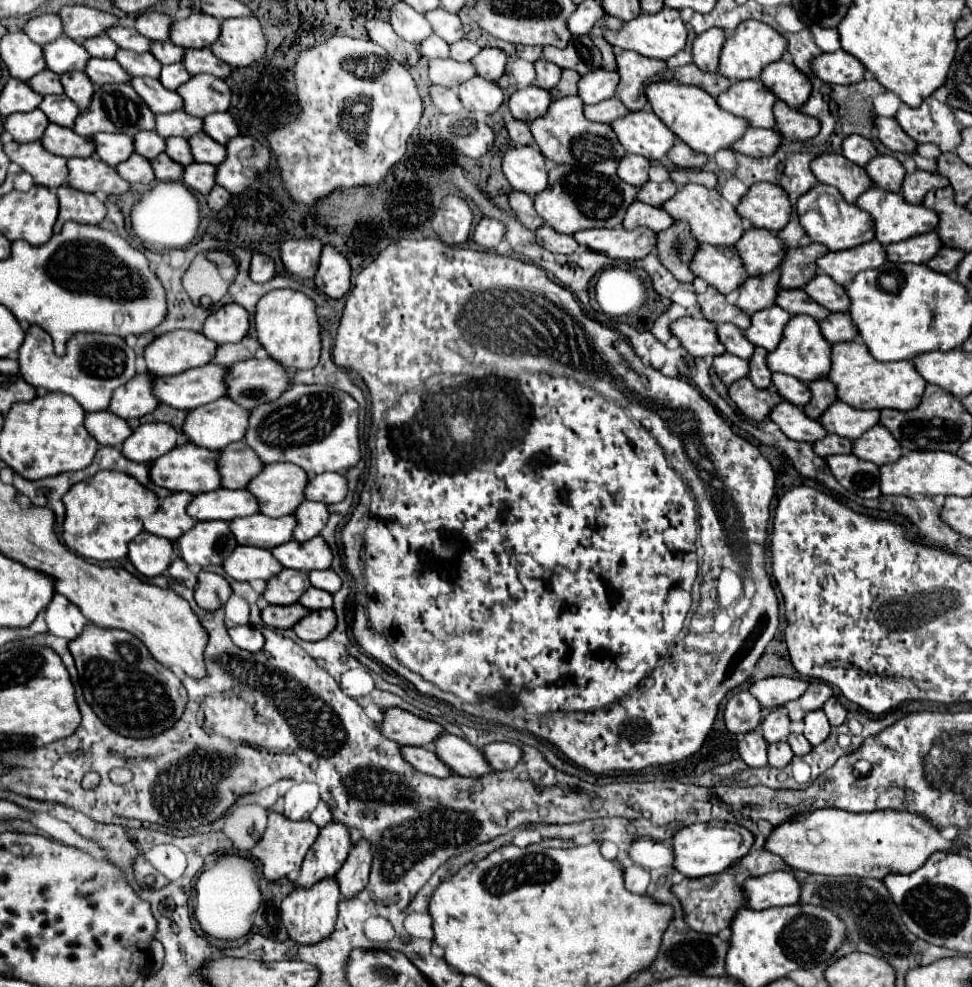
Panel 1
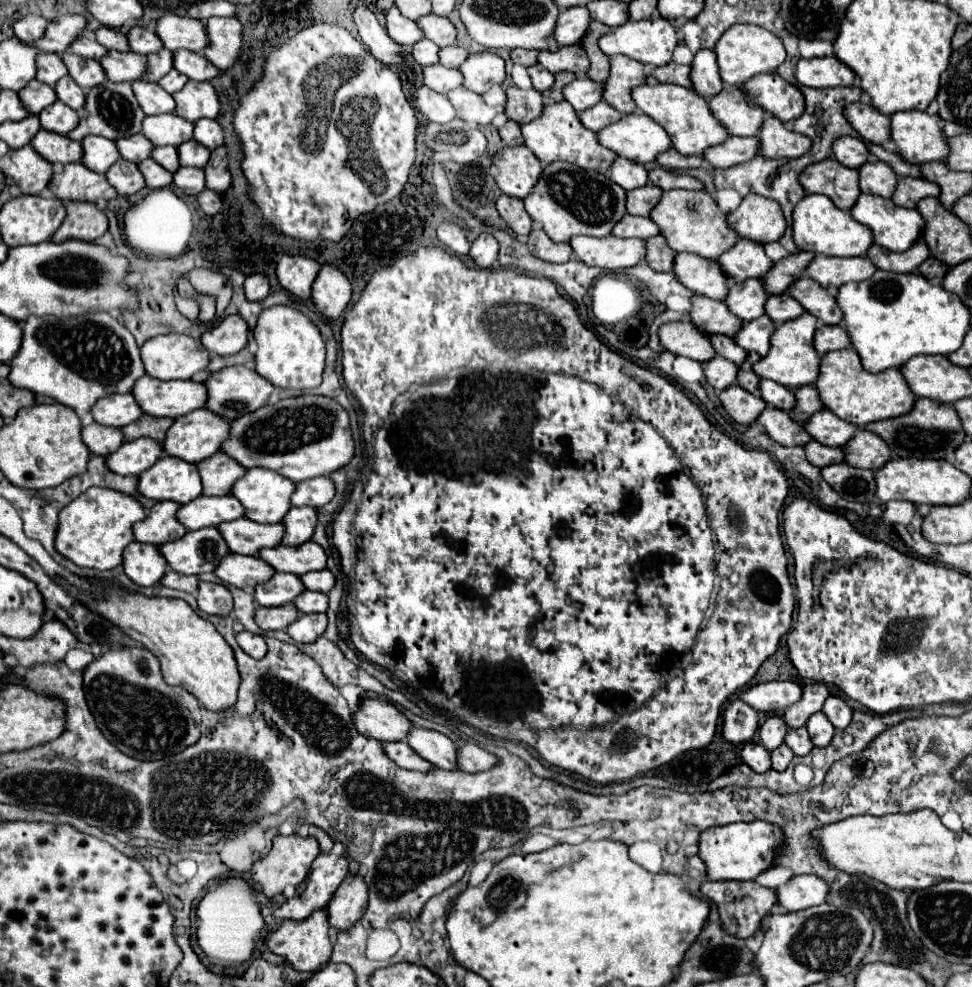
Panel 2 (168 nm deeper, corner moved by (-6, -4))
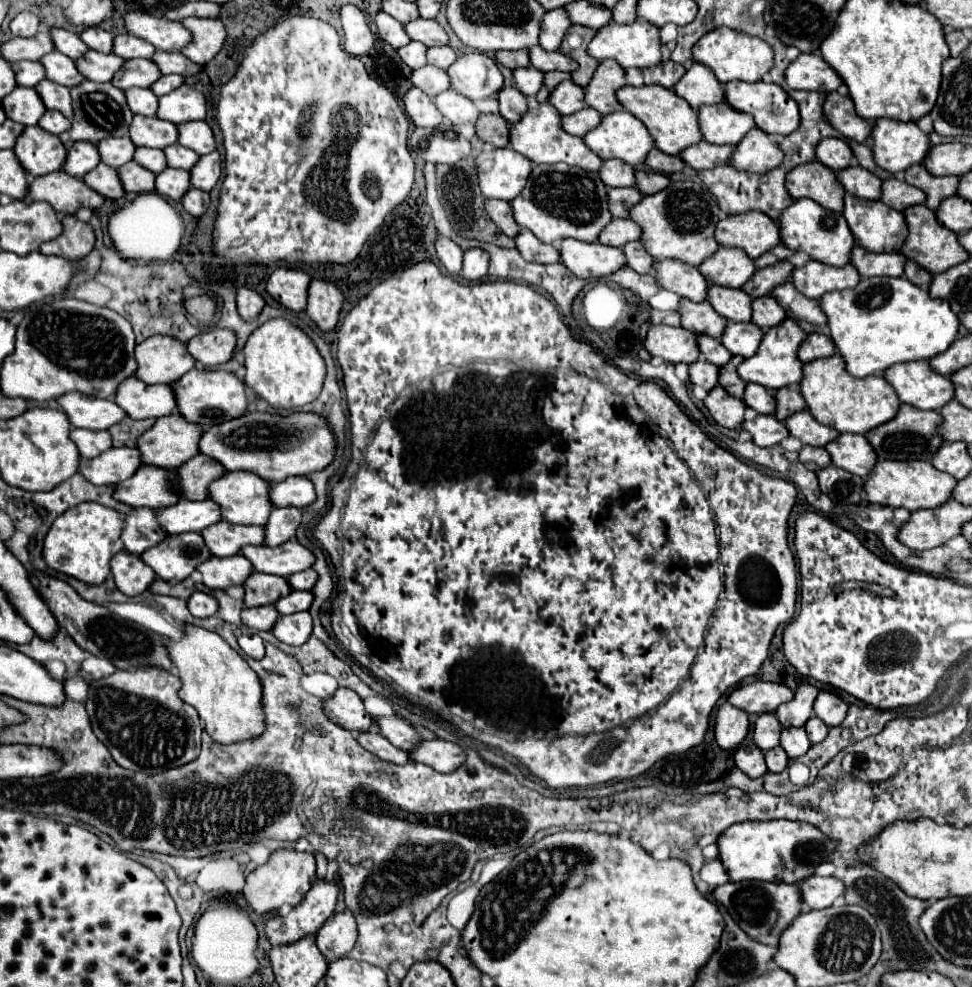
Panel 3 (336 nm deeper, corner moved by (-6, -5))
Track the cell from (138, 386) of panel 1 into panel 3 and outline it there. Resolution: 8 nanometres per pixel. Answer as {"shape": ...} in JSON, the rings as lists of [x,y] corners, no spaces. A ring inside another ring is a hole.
{"shape":[[[65,393],[55,401],[69,417],[69,423],[81,429],[109,429],[125,417],[125,413],[113,401],[95,399],[83,393]]]}

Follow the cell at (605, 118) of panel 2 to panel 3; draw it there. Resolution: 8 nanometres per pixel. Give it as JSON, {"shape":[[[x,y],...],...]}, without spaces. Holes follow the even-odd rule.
{"shape":[[[581,109],[573,115],[565,115],[561,117],[561,127],[571,133],[571,135],[577,135],[577,137],[583,137],[587,131],[591,131],[597,123],[601,121],[601,115],[595,113],[595,109]]]}

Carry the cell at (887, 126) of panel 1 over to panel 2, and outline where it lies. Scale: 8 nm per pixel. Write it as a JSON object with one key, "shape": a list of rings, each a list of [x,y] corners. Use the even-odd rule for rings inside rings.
{"shape":[[[867,102],[849,104],[845,108],[847,120],[861,132],[861,136],[873,144],[883,144],[889,140],[889,116],[881,114]]]}

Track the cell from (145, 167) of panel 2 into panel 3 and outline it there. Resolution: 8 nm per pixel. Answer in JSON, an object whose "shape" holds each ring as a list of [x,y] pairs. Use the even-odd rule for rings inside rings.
{"shape":[[[129,161],[121,169],[117,169],[117,175],[121,177],[121,185],[125,193],[141,195],[141,193],[151,193],[155,189],[155,175],[135,161]]]}

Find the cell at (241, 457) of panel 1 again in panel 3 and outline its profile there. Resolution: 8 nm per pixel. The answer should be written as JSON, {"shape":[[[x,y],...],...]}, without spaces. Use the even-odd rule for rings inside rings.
{"shape":[[[197,453],[175,473],[177,473],[177,489],[181,489],[181,497],[191,501],[201,501],[207,499],[209,483],[219,479],[225,473],[225,469],[221,463],[211,461],[211,457],[203,457],[203,453]]]}

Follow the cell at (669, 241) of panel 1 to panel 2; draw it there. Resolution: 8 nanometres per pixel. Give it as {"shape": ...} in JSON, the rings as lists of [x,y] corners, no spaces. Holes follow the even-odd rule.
{"shape":[[[655,236],[647,240],[647,262],[657,272],[673,272],[673,258],[675,252],[665,244],[663,236]]]}

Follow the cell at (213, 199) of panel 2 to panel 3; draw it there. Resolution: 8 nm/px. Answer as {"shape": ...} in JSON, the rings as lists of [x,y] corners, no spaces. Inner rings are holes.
{"shape":[[[191,187],[191,189],[183,195],[181,203],[183,203],[183,209],[185,209],[189,215],[201,217],[201,215],[207,211],[207,207],[209,207],[209,193]]]}

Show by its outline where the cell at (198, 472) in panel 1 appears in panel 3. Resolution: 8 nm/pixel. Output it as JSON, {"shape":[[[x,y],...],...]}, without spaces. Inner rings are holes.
{"shape":[[[141,465],[137,473],[115,485],[113,497],[131,507],[165,509],[179,501],[179,493],[173,487],[175,473],[169,469],[157,469]]]}

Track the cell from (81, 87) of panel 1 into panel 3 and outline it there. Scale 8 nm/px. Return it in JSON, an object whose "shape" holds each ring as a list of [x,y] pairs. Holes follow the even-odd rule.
{"shape":[[[49,79],[41,81],[39,85],[35,85],[35,91],[39,93],[39,97],[43,99],[43,105],[51,111],[59,111],[63,113],[67,119],[73,117],[73,109],[71,109],[71,97],[69,97],[69,89],[63,85],[57,85]]]}

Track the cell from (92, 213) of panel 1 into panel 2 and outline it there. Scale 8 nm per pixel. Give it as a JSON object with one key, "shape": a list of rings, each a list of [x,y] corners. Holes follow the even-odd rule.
{"shape":[[[65,202],[67,216],[59,230],[53,234],[53,242],[65,242],[71,238],[93,242],[105,234],[109,228],[109,220],[103,210],[99,210],[93,202]]]}

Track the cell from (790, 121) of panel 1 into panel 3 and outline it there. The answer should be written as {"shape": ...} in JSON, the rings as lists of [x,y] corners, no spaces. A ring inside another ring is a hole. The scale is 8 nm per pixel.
{"shape":[[[753,127],[743,137],[743,141],[737,143],[729,159],[729,163],[735,169],[745,169],[749,173],[767,173],[769,169],[781,165],[781,161],[783,161],[783,153],[777,147],[777,143],[771,141],[771,137],[757,127]]]}

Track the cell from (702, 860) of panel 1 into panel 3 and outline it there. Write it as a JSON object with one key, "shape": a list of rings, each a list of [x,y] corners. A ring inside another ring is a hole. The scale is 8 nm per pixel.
{"shape":[[[777,819],[777,821],[745,821],[731,825],[719,837],[719,859],[729,871],[731,881],[803,881],[811,877],[815,867],[829,861],[837,841],[825,837],[815,825]]]}

